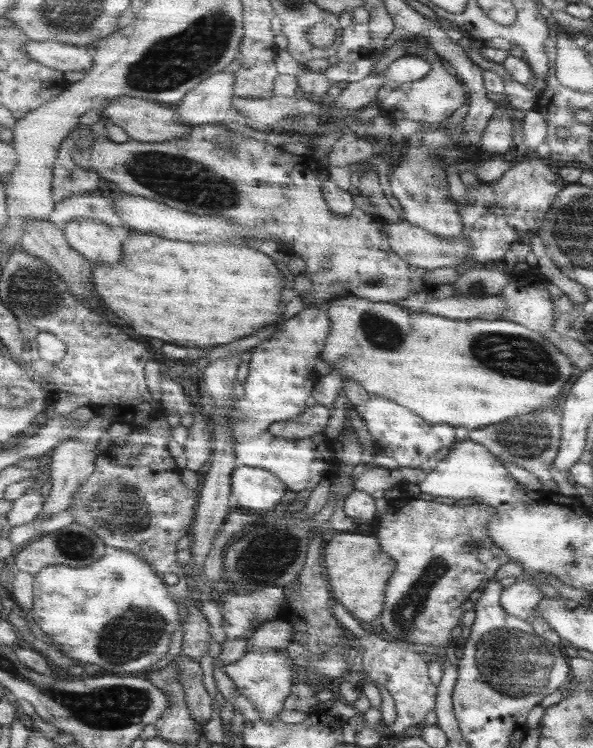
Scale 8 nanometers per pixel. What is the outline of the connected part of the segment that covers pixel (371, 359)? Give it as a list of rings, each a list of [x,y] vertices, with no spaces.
[[[343,296],[343,298],[337,298],[333,300],[329,306],[327,306],[327,316],[329,316],[329,324],[331,324],[331,332],[329,332],[329,338],[327,338],[327,344],[321,352],[321,360],[325,360],[331,368],[331,376],[317,376],[317,388],[315,388],[315,396],[313,396],[313,402],[319,404],[319,406],[327,406],[327,408],[333,408],[337,398],[339,398],[339,392],[345,390],[345,384],[349,380],[355,380],[357,384],[363,384],[363,388],[371,394],[371,396],[379,396],[379,398],[389,398],[409,410],[413,410],[415,414],[419,414],[423,420],[427,420],[429,424],[453,424],[455,428],[457,426],[465,426],[465,428],[473,428],[477,430],[477,426],[489,426],[489,424],[499,424],[503,420],[509,420],[509,418],[515,418],[515,416],[523,416],[523,414],[531,414],[535,410],[541,410],[541,408],[549,408],[555,398],[557,398],[557,392],[561,394],[563,390],[569,390],[571,382],[575,380],[573,376],[573,360],[561,352],[555,344],[551,344],[549,340],[545,340],[545,336],[541,332],[533,332],[531,328],[527,326],[521,326],[521,324],[515,324],[515,322],[507,322],[507,320],[467,320],[467,322],[459,322],[459,320],[449,320],[449,318],[443,318],[443,316],[435,316],[435,314],[429,314],[429,312],[411,312],[407,310],[405,306],[401,304],[389,304],[389,302],[371,302],[371,300],[365,300],[365,298],[357,298],[357,296]]]

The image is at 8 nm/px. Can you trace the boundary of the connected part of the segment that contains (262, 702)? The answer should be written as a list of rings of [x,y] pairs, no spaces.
[[[253,646],[249,648],[243,660],[231,666],[223,666],[223,672],[233,680],[233,684],[237,686],[237,692],[247,696],[255,704],[255,708],[259,708],[259,712],[263,714],[261,720],[265,722],[277,722],[279,712],[287,708],[287,698],[295,688],[293,680],[297,674],[293,664],[289,662],[287,652],[257,652],[253,650]]]

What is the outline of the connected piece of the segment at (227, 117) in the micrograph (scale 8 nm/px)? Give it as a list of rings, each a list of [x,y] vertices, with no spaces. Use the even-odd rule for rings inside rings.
[[[217,72],[215,76],[209,76],[177,106],[179,118],[185,124],[195,126],[211,126],[217,122],[239,122],[247,126],[243,114],[231,114],[235,100],[235,82],[237,72]]]

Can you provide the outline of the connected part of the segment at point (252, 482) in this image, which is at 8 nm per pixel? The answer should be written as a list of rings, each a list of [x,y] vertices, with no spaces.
[[[237,468],[233,472],[233,496],[243,508],[273,514],[273,508],[287,494],[287,488],[277,474],[265,468]]]

